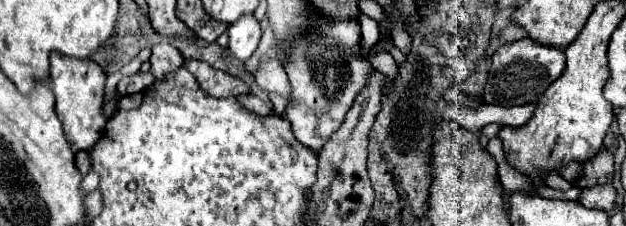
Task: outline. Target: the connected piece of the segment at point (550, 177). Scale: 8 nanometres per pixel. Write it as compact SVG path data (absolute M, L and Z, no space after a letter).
M556 172L546 174L544 182L547 186L561 191L567 191L571 188L571 184L563 179L560 174L556 174Z

